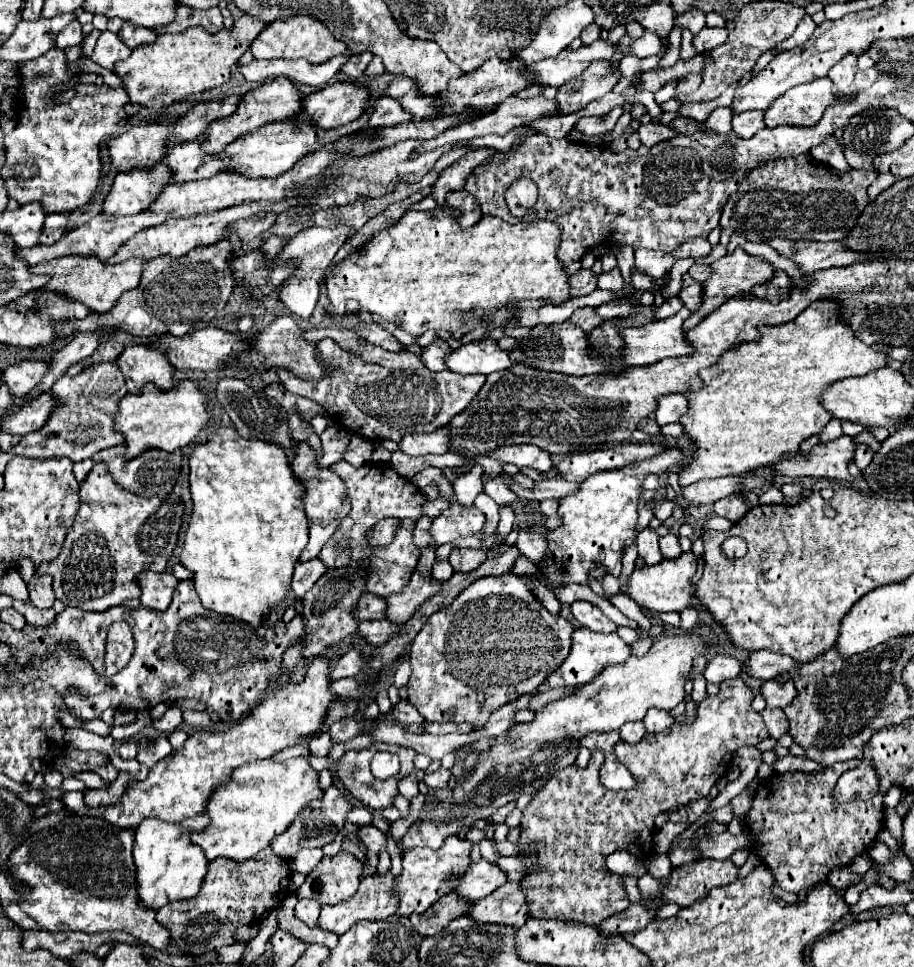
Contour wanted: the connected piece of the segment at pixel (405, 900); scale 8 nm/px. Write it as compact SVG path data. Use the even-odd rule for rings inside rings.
M448 837L448 841L444 841L444 845L438 851L420 847L404 853L402 873L396 877L394 885L394 893L398 895L396 915L410 917L412 913L424 913L440 897L448 895L448 877L452 877L452 873L464 873L464 869L470 865L470 851L472 845L468 841L460 837Z

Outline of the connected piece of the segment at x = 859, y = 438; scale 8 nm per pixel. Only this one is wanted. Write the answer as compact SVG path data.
M863 431L858 435L854 436L853 438L856 443L864 443L865 445L868 445L874 451L874 453L877 453L880 449L881 444L870 432Z

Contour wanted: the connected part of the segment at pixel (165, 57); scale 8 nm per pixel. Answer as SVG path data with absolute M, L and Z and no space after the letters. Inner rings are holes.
M244 13L234 21L232 29L222 29L218 33L208 33L204 27L190 27L182 33L166 33L160 35L152 45L134 49L128 59L116 65L116 75L122 77L124 89L130 95L130 103L160 111L170 103L226 83L230 79L232 67L248 51L264 27L266 21Z

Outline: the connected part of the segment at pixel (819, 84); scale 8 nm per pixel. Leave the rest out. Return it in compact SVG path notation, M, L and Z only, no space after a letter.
M828 77L814 79L812 83L798 85L780 95L772 107L766 109L764 121L766 127L776 125L796 125L812 127L820 121L826 107L836 101L832 95L832 81Z

